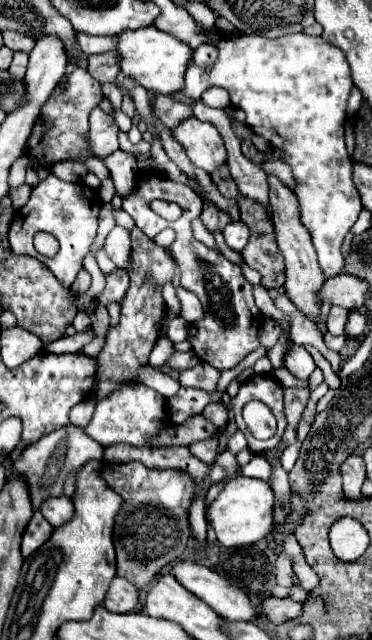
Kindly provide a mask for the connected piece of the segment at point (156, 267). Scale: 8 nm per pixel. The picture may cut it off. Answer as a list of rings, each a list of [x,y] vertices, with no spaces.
[[[138,226],[130,230],[132,240],[132,252],[130,252],[130,286],[126,296],[120,302],[120,322],[116,324],[116,330],[108,330],[106,344],[100,352],[100,358],[96,358],[98,365],[96,381],[93,392],[96,399],[108,396],[108,392],[116,390],[124,382],[136,382],[136,368],[140,364],[148,362],[150,350],[158,340],[160,322],[166,314],[166,302],[162,298],[162,286],[166,282],[172,282],[176,272],[176,262],[172,256],[158,246],[154,240],[150,240]]]

